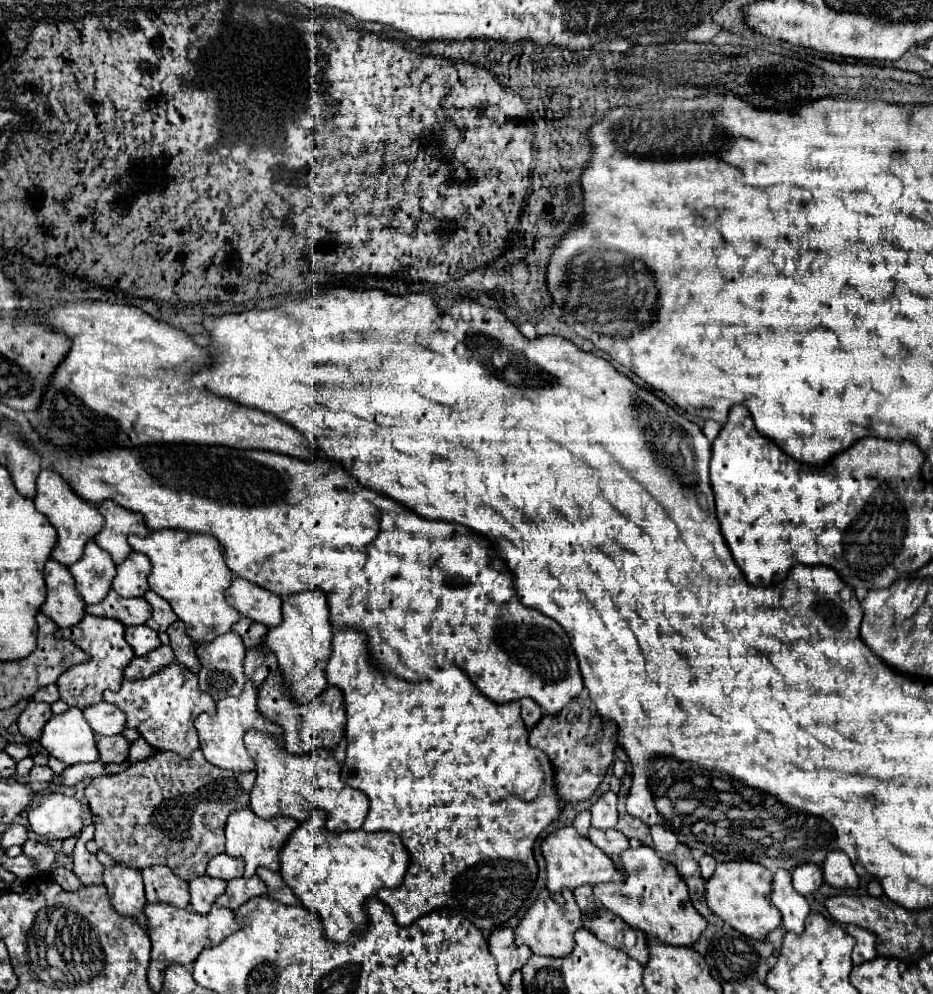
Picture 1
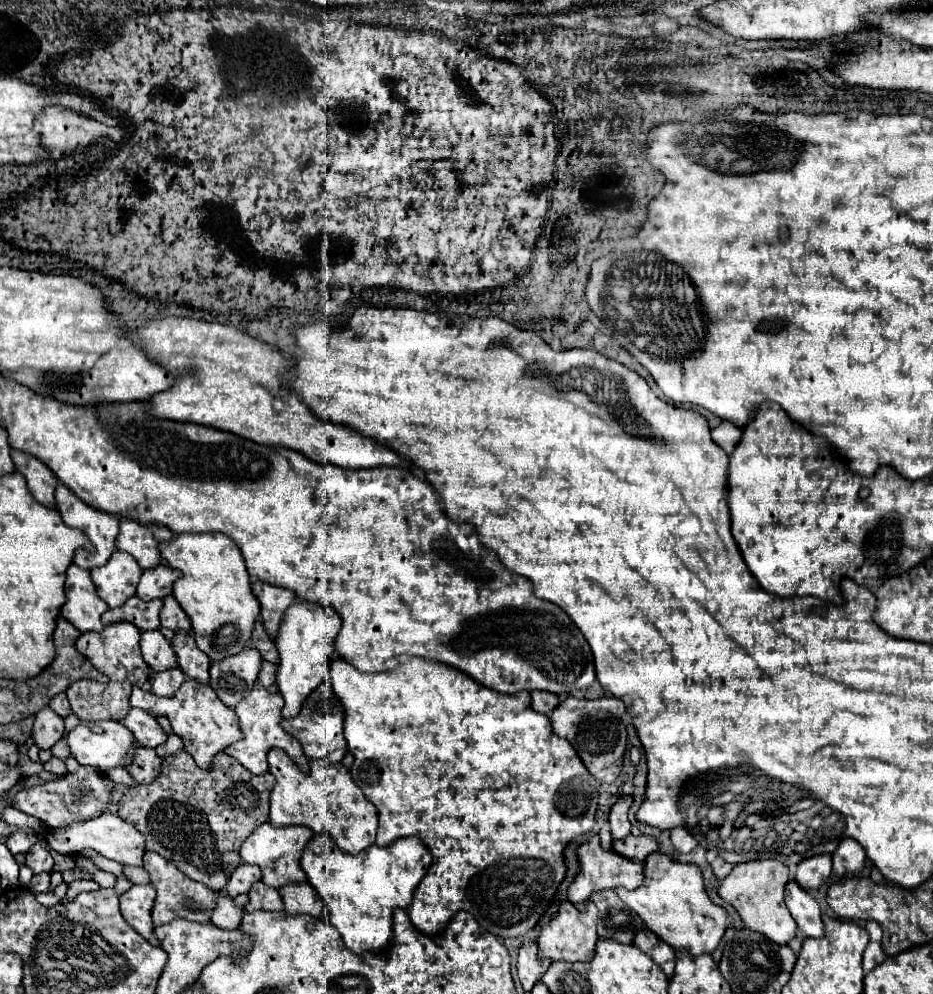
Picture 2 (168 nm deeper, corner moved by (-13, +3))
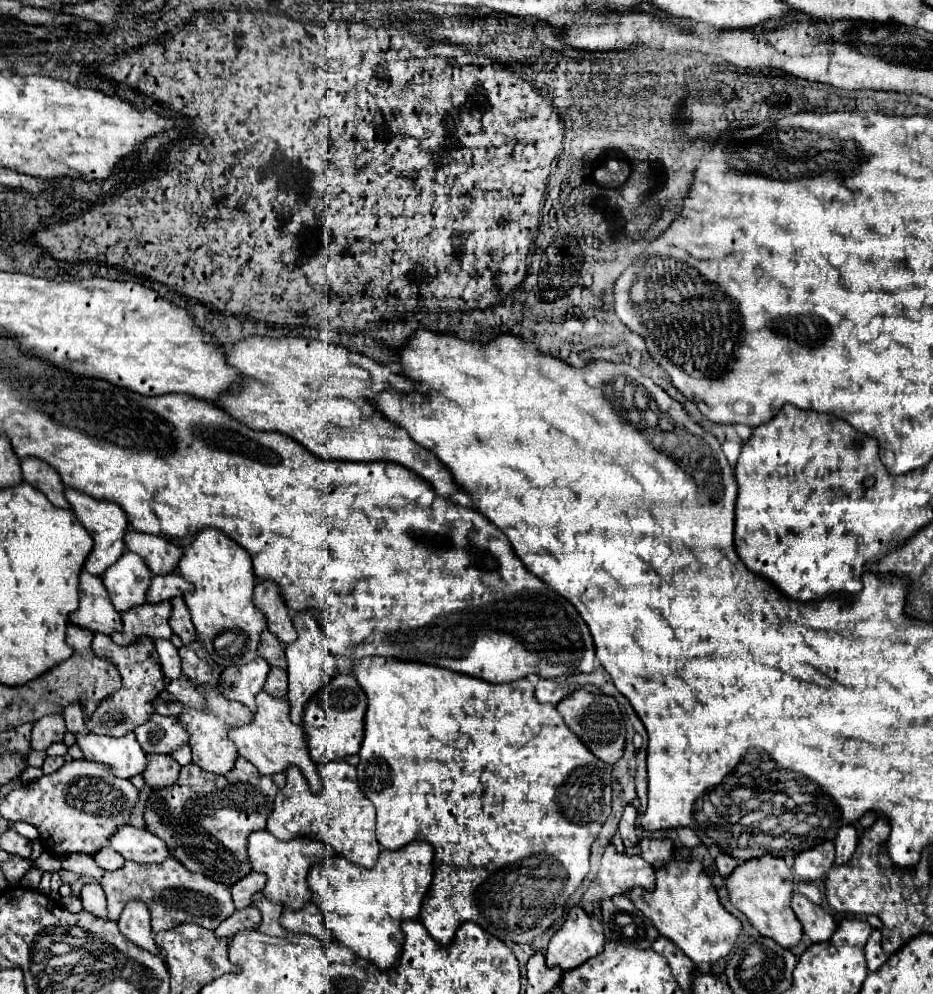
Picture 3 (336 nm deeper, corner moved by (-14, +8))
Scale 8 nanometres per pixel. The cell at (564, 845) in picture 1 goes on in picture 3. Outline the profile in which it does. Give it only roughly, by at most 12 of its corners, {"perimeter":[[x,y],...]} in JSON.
{"perimeter":[[606,848],[584,898],[598,902],[654,888],[654,868],[640,856]]}

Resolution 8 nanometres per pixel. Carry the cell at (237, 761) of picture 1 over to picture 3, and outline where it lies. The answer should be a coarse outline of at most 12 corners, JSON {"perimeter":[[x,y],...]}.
{"perimeter":[[266,692],[248,726],[234,728],[240,756],[260,774],[296,766],[320,792],[302,726]]}

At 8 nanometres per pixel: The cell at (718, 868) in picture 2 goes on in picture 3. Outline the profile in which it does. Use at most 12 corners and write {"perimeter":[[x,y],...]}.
{"perimeter":[[722,854],[716,856],[716,868],[722,878],[728,878],[738,860]]}

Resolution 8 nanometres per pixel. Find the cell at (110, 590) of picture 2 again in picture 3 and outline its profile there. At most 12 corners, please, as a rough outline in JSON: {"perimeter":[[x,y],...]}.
{"perimeter":[[124,552],[102,576],[114,608],[146,602],[152,572]]}

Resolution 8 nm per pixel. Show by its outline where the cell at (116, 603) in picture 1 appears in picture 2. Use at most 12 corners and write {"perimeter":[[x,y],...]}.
{"perimeter":[[137,595],[103,613],[103,623],[129,621],[137,629],[159,629],[161,599]]}

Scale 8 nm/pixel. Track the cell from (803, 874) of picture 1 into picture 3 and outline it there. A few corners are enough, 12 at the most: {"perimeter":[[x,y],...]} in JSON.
{"perimeter":[[832,846],[810,848],[794,862],[798,878],[814,882],[834,866]]}

